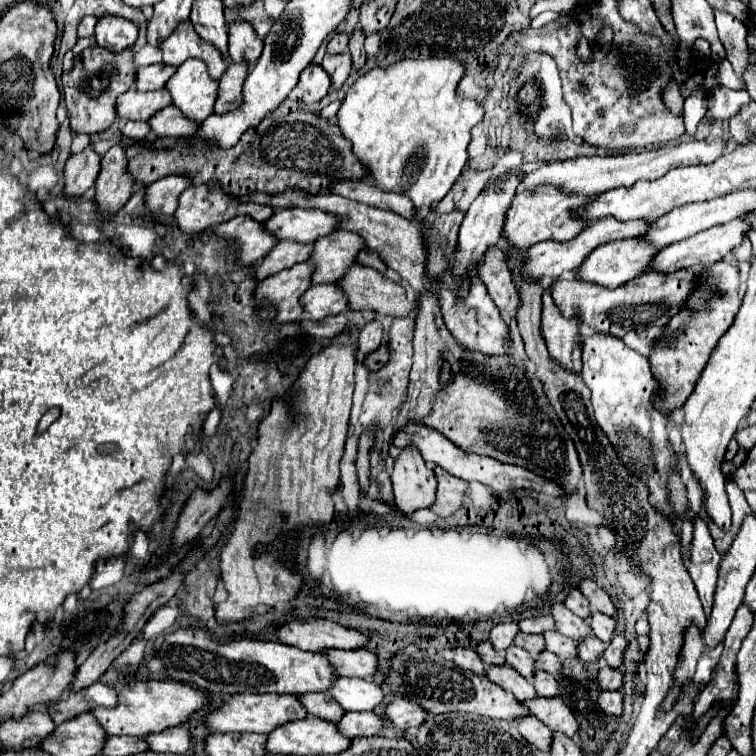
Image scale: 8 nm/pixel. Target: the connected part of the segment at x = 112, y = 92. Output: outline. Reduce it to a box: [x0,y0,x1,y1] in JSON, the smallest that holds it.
[63,47,135,135]

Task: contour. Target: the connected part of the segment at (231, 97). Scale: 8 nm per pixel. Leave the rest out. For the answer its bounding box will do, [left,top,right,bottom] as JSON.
[215,63,247,113]

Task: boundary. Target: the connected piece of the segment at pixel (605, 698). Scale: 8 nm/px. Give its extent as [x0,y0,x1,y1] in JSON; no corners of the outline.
[597,691,623,717]

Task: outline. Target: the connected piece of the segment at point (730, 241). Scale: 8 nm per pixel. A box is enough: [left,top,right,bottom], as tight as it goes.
[647,219,751,273]

